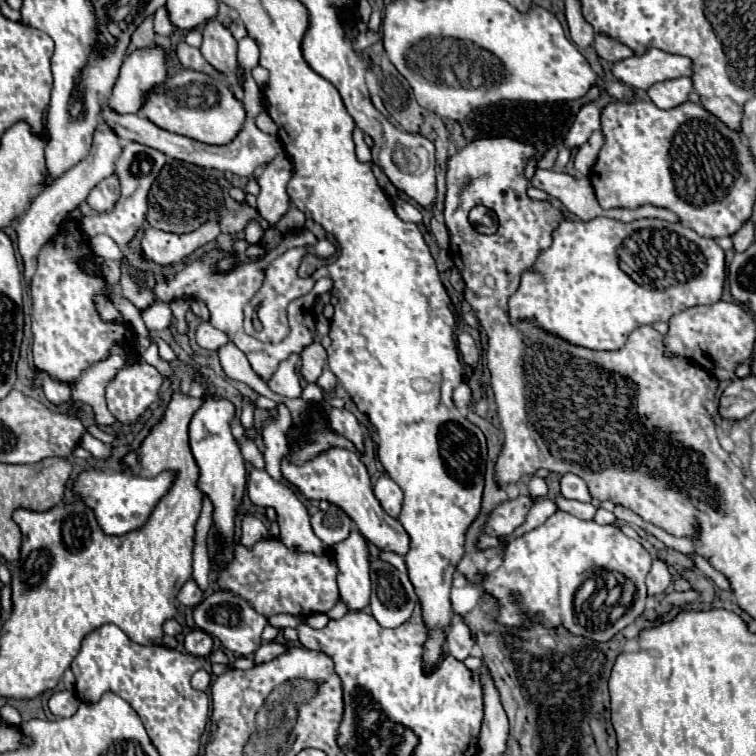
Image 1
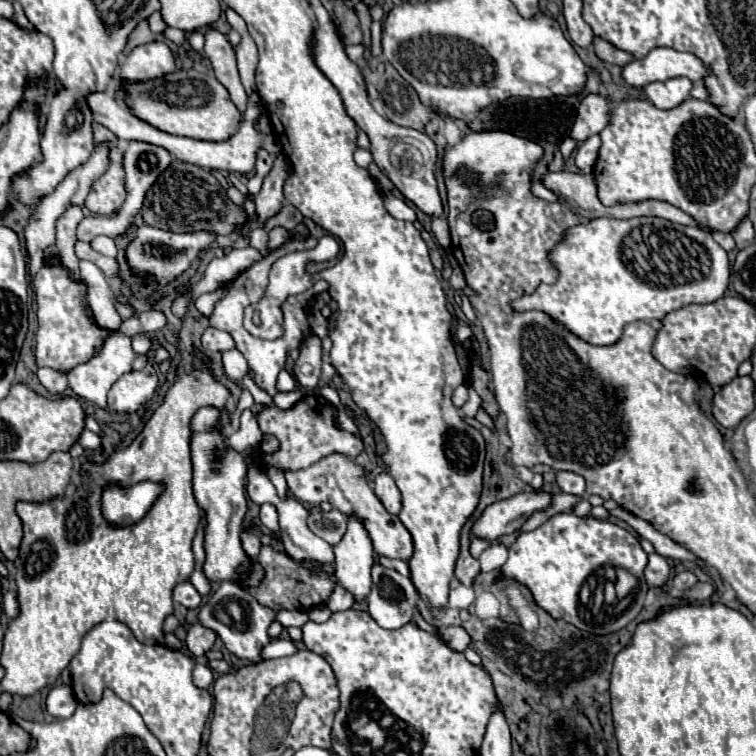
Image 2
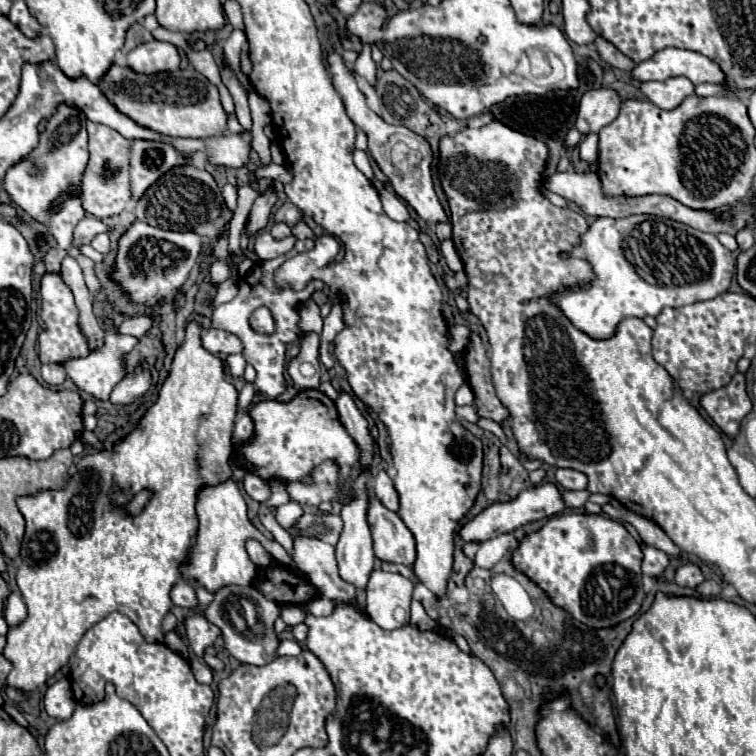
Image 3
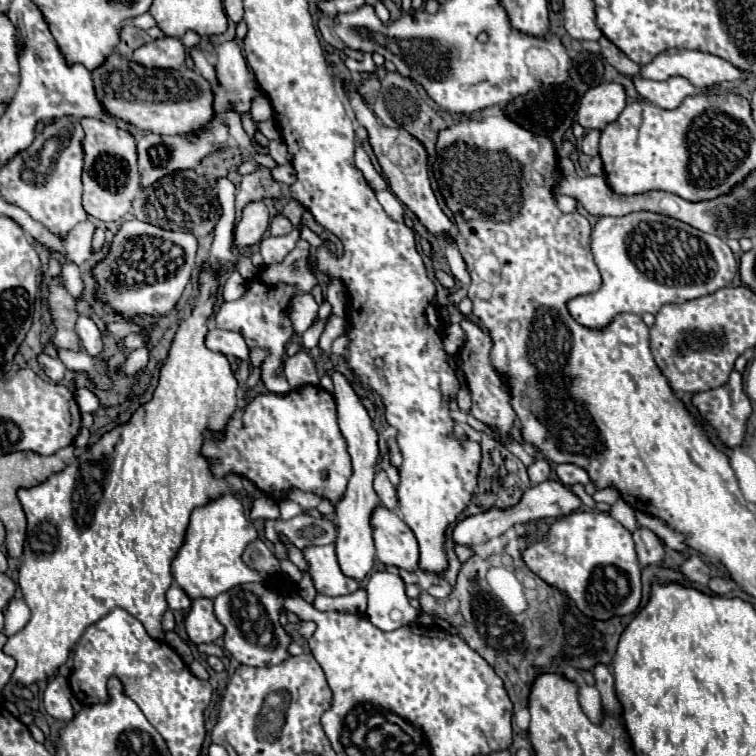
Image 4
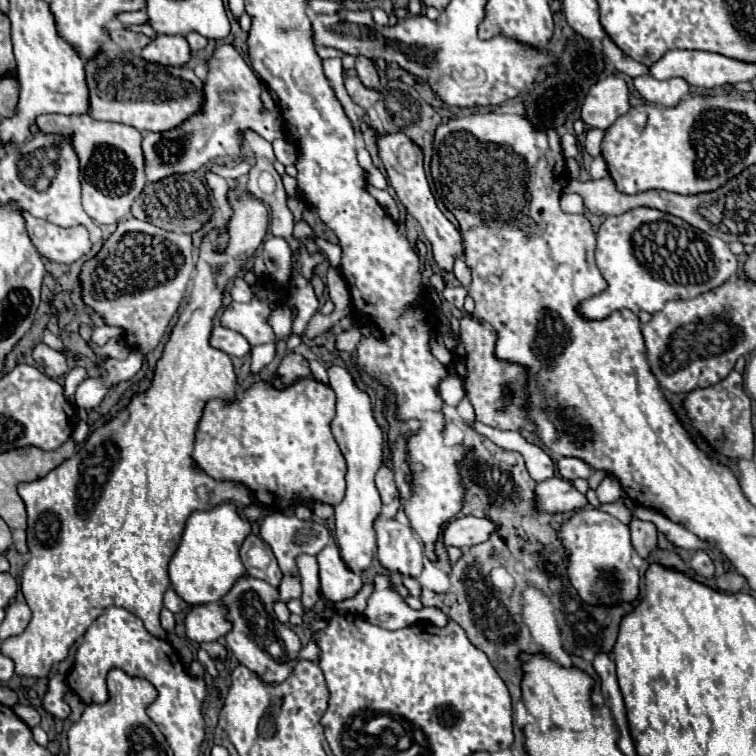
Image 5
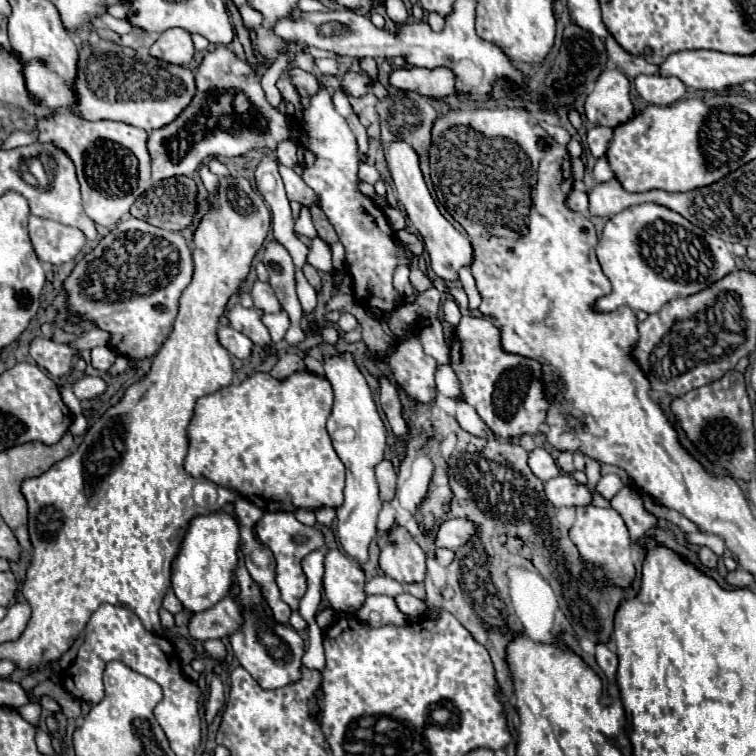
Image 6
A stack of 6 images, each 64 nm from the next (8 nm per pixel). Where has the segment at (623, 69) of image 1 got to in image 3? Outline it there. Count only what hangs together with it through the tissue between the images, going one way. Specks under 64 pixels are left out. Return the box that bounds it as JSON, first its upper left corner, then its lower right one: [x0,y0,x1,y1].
[630,48,724,84]

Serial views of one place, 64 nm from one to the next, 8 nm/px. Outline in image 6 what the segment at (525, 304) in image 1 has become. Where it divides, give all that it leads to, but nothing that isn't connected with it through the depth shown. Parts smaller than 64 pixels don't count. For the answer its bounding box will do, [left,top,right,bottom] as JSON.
[596,204,736,314]

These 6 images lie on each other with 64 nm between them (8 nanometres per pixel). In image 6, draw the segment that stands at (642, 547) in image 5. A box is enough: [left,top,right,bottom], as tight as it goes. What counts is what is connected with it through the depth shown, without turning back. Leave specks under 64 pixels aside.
[612,486,658,542]

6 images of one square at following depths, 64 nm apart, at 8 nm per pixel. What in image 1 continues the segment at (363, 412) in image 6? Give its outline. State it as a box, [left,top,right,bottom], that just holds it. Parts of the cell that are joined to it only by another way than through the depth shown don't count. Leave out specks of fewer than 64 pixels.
[332,530,370,610]

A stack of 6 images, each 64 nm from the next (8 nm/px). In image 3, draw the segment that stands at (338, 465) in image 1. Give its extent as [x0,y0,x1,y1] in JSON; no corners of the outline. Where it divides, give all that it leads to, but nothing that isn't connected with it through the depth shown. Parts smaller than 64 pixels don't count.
[286,460,416,566]

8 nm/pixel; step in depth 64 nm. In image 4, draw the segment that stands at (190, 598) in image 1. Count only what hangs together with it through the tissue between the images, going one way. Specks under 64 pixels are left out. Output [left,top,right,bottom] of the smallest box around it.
[166,582,192,610]

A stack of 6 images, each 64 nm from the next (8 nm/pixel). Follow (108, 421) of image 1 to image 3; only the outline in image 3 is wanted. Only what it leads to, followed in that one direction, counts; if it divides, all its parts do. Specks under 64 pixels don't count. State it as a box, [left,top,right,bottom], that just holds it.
[64,332,138,400]

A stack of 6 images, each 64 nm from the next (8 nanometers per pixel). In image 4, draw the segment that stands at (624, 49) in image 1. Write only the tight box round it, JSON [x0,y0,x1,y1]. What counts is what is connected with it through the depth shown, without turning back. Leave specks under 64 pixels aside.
[598,38,640,76]

